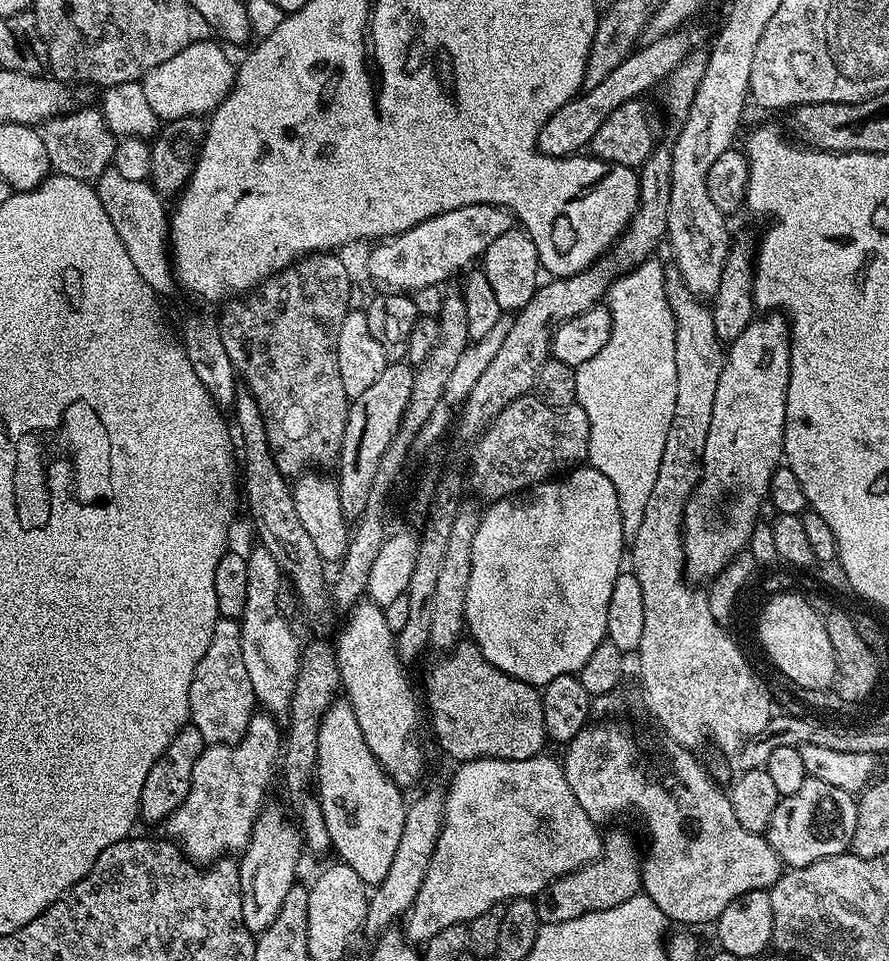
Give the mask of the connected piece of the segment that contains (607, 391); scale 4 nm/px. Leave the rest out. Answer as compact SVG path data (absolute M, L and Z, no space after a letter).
M656 258L646 260L628 275L613 279L612 287L606 293L606 307L612 316L610 338L606 346L590 358L590 362L582 362L582 366L576 369L576 404L586 410L586 418L590 418L587 463L606 474L614 485L618 494L618 510L622 514L622 530L628 538L638 534L638 526L642 526L642 514L646 510L646 502L650 502L654 478L658 478L658 462L662 462L662 446L666 446L666 430L670 430L676 397L676 319L666 298L666 268L658 261Z

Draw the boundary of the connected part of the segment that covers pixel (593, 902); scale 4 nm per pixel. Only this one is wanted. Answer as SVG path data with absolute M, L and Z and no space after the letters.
M612 832L609 836L607 833L603 842L604 851L598 859L591 860L589 864L583 864L564 876L557 876L536 895L534 899L541 924L570 922L570 918L582 918L582 914L590 914L594 910L610 910L610 906L618 906L641 895L641 849L636 849L635 842L624 832Z

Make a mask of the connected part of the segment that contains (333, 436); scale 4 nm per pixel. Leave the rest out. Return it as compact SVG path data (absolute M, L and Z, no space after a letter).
M335 251L314 252L288 265L276 275L268 277L263 284L257 284L251 292L232 298L223 305L218 323L220 326L220 337L222 346L226 346L226 354L230 354L230 362L237 377L242 381L243 387L258 402L258 410L262 412L262 422L266 428L266 442L270 448L270 454L278 466L282 475L295 478L311 469L313 466L324 466L320 464L335 465L340 458L340 447L346 430L346 418L348 417L349 399L346 390L342 390L342 378L338 374L338 333L342 330L342 321L350 310L348 304L352 300L352 276L348 268L339 260Z

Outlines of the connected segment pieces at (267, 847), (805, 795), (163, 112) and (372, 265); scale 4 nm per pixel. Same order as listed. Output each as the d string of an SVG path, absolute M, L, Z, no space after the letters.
M266 806L252 828L252 836L239 857L240 885L242 886L242 916L253 934L265 932L278 918L278 910L290 886L298 883L296 867L302 853L302 833L295 823L284 817L280 808Z
M813 776L802 782L802 787L795 794L781 796L766 833L781 865L801 868L810 866L810 862L849 851L854 838L857 803L853 793L838 790L838 786L830 786L830 782L822 782L822 778Z
M212 38L194 42L186 46L186 50L178 50L174 58L166 58L162 66L154 66L146 73L142 83L146 98L150 101L150 110L154 110L157 121L167 122L187 116L203 117L211 114L225 100L232 89L232 81L236 79L236 68L228 61L223 50Z
M475 204L446 210L446 214L438 214L410 230L381 239L368 256L368 272L373 282L381 284L380 288L389 293L415 294L424 289L435 289L459 268L467 269L475 256L476 259L483 257L490 242L513 226L511 211L499 204Z

